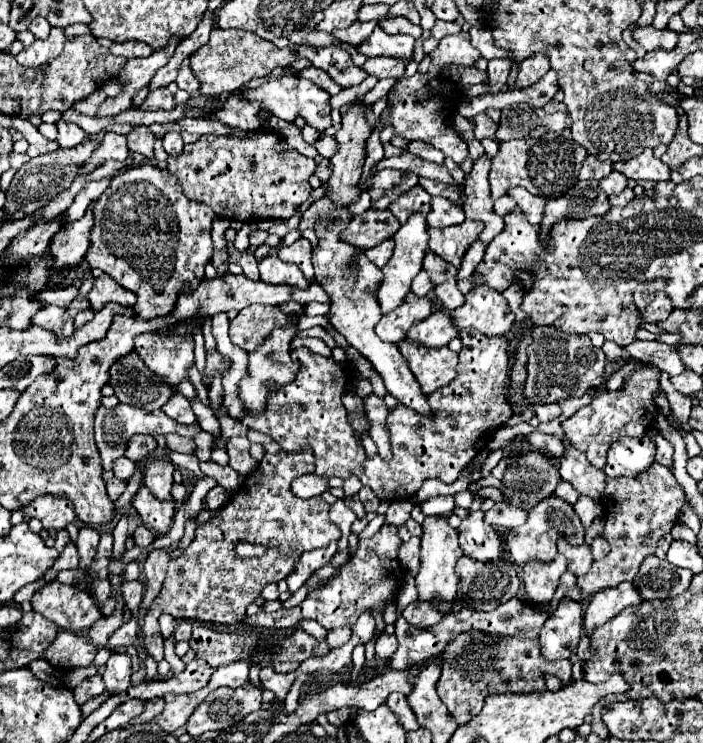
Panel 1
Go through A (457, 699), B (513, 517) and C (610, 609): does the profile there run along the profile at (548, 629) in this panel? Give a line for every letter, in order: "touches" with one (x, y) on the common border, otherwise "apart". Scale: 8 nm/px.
A: touches (544, 656)
B: apart
C: touches (583, 618)

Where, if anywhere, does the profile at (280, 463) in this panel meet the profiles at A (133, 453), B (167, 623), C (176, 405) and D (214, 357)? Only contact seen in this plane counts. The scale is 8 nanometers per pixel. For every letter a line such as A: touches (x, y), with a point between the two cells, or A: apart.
A: apart
B: touches (158, 622)
C: apart
D: apart

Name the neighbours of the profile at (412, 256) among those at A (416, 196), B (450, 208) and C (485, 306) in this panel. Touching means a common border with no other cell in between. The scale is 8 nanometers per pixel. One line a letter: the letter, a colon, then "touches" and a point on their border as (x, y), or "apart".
A: touches (411, 214)
B: touches (426, 221)
C: apart

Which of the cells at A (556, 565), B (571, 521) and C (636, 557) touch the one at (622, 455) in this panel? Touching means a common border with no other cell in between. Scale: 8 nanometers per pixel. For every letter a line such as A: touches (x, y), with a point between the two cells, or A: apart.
A: apart
B: apart
C: touches (630, 476)

